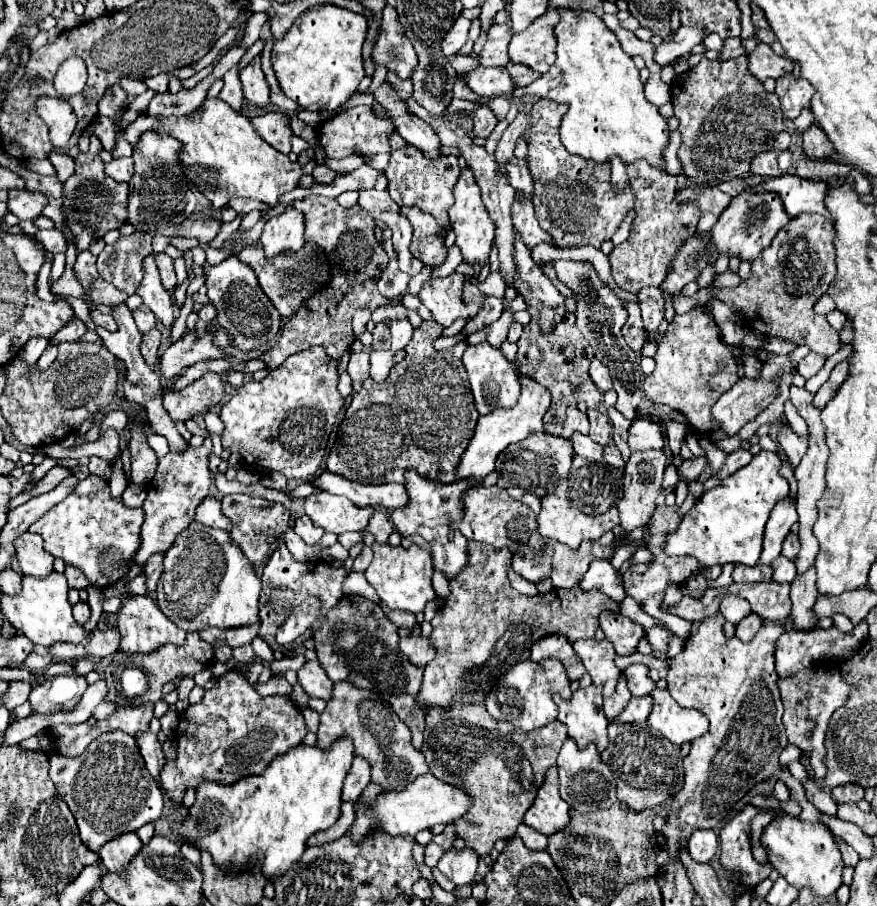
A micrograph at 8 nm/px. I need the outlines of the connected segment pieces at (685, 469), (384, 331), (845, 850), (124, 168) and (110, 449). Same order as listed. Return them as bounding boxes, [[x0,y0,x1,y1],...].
[[678,456,708,482],[372,324,390,348],[836,840,860,866],[104,158,134,182],[40,430,120,464]]

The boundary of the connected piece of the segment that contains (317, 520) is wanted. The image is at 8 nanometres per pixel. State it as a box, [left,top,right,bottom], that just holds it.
[306,492,372,534]

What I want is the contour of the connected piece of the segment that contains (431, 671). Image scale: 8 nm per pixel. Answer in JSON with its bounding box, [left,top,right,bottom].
[416,542,612,710]

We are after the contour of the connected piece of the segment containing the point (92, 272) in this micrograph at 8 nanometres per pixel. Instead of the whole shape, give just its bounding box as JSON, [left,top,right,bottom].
[74,250,98,290]

